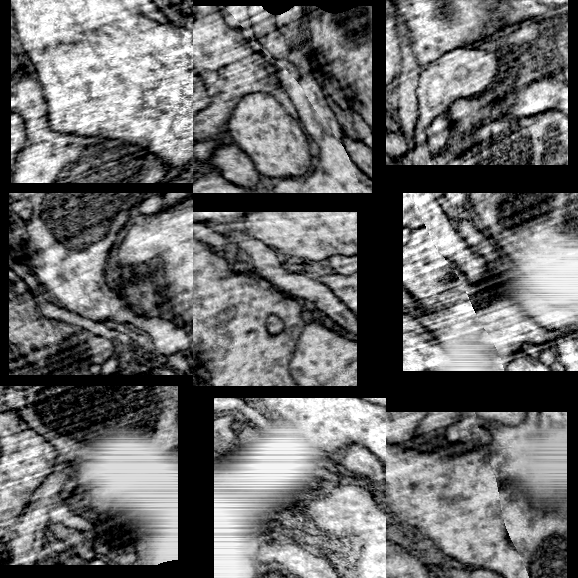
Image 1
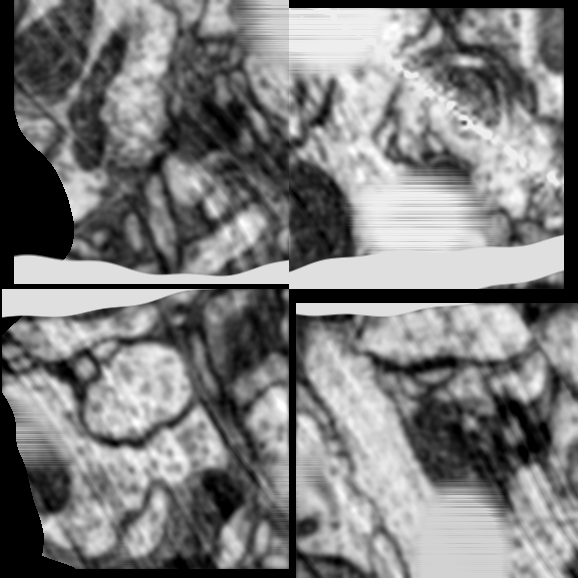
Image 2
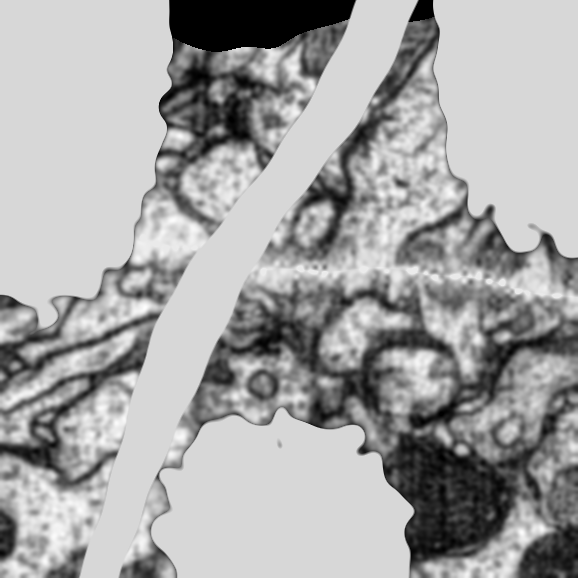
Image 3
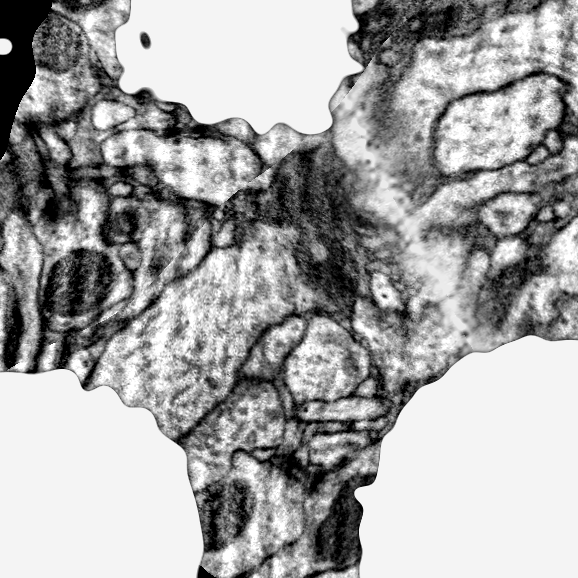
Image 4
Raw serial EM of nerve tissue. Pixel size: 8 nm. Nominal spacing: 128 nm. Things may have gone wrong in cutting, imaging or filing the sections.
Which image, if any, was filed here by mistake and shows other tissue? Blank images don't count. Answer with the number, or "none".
none

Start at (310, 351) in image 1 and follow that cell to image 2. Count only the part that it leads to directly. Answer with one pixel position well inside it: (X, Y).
(151, 382)

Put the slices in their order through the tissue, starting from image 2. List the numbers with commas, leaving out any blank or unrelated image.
2, 4, 3, 1

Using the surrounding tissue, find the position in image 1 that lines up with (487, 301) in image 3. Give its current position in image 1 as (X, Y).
(35, 230)

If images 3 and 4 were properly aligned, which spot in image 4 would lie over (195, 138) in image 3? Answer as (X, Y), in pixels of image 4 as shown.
(341, 414)

